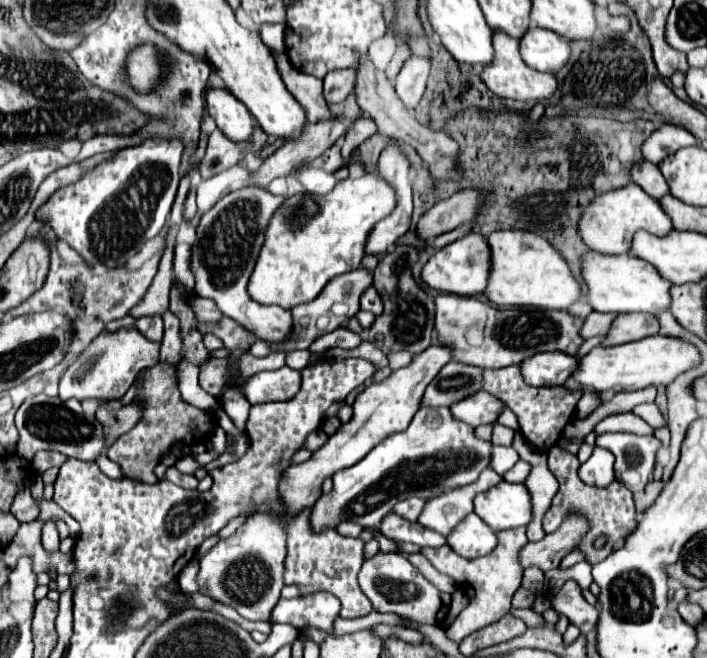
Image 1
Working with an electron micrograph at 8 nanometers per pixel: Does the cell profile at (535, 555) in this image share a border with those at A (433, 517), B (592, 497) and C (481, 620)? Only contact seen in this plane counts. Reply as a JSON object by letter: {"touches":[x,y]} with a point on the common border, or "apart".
{"A":"apart","B":{"touches":[563,519]},"C":{"touches":[519,554]}}

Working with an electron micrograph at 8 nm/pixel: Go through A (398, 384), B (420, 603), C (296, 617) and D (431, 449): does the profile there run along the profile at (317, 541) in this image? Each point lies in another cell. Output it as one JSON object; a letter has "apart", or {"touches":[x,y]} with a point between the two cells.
{"A":{"touches":[299,512]},"B":{"touches":[361,588]},"C":{"touches":[329,593]},"D":{"touches":[311,526]}}

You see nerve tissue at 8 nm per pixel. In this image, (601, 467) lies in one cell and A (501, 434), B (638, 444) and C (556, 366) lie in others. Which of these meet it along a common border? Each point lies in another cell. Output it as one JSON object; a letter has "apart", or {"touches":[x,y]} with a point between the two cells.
{"A":"apart","B":{"touches":[612,454]},"C":"apart"}

